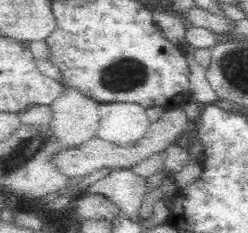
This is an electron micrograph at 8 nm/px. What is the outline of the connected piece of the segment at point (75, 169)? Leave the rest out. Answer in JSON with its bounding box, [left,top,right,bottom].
[59,104,191,181]

